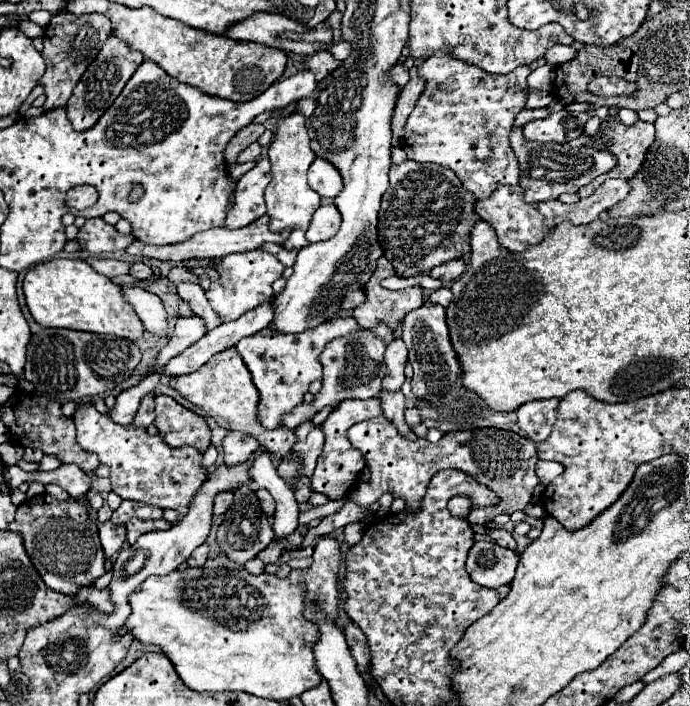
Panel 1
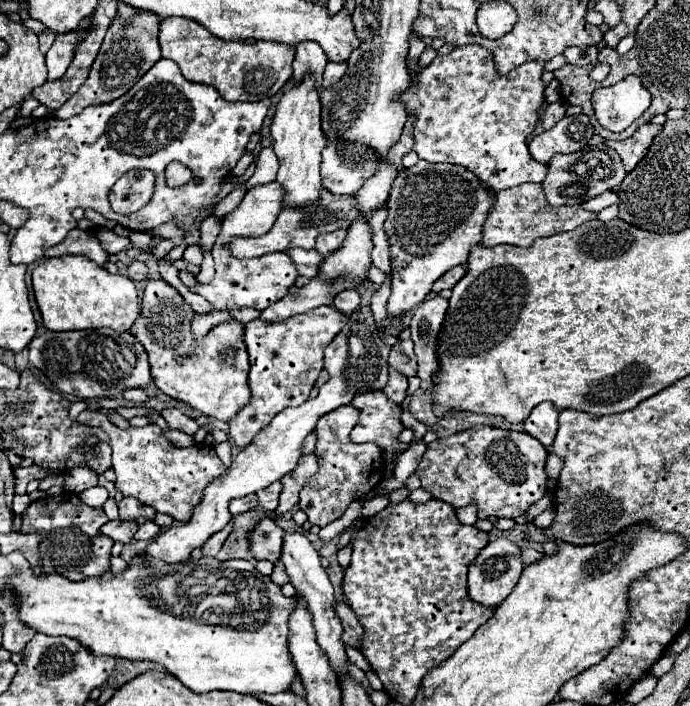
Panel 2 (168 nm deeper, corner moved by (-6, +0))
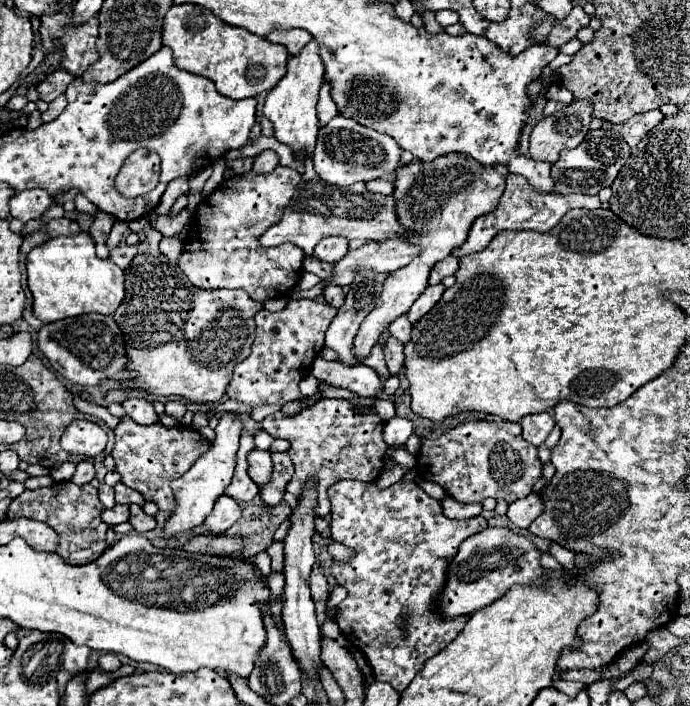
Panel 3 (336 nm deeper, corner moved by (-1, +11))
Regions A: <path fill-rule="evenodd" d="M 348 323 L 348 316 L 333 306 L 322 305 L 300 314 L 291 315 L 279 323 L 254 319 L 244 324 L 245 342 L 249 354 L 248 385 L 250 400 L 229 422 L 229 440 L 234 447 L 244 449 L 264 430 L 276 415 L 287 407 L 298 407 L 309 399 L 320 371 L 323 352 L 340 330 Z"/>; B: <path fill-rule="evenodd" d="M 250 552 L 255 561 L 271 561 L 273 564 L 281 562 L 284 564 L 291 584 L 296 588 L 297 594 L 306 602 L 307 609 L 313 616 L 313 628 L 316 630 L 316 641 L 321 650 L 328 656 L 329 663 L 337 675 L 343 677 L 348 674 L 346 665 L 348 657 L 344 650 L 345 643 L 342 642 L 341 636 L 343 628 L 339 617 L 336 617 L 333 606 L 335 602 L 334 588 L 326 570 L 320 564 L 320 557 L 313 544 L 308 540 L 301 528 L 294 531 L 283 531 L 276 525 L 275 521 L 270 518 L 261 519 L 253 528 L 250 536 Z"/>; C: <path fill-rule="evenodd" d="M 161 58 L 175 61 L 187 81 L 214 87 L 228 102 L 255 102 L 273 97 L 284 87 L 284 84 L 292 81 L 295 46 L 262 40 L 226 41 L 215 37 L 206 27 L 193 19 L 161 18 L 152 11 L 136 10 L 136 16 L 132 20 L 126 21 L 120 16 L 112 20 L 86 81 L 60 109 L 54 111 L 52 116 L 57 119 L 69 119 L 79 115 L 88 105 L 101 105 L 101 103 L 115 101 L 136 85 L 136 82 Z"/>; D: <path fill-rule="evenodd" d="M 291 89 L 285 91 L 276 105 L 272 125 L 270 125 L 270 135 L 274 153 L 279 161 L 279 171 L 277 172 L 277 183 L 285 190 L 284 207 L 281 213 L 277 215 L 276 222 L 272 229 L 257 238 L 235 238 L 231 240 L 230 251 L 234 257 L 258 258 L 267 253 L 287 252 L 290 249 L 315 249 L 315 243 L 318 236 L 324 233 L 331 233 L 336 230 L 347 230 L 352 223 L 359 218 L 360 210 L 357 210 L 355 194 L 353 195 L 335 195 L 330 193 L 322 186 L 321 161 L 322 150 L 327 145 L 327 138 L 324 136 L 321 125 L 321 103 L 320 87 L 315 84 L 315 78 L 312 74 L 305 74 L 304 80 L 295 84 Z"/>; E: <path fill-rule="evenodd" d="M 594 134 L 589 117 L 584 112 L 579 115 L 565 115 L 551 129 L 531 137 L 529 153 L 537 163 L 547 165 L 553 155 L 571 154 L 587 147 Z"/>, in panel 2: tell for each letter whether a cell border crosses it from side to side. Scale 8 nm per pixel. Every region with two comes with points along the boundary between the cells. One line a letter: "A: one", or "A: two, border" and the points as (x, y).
A: one
B: two, border (285, 532), (280, 548), (281, 561)
C: two, border (162, 18), (158, 26), (158, 43), (162, 57)
D: two, border (322, 187), (317, 201), (310, 201), (301, 206), (287, 206), (285, 208)
E: one

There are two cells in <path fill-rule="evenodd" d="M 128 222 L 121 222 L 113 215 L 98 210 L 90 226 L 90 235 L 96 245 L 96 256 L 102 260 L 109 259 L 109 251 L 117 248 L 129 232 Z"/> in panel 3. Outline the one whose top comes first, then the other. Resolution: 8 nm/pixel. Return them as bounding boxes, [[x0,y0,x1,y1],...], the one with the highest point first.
[[90,210,116,260],[106,220,129,251]]

